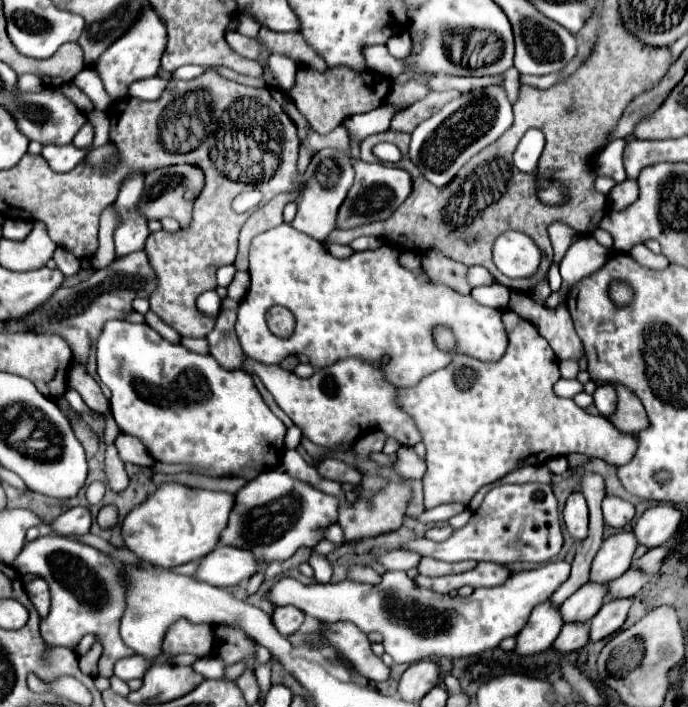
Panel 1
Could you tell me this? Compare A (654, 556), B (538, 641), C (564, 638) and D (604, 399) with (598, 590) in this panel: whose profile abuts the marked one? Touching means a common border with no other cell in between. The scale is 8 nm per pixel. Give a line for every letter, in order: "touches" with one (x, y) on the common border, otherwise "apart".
A: apart
B: touches (560, 614)
C: touches (577, 622)
D: apart

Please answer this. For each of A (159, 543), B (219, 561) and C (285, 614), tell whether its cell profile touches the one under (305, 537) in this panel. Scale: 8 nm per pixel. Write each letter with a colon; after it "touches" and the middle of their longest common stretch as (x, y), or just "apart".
A: touches (227, 519)
B: touches (243, 548)
C: apart

